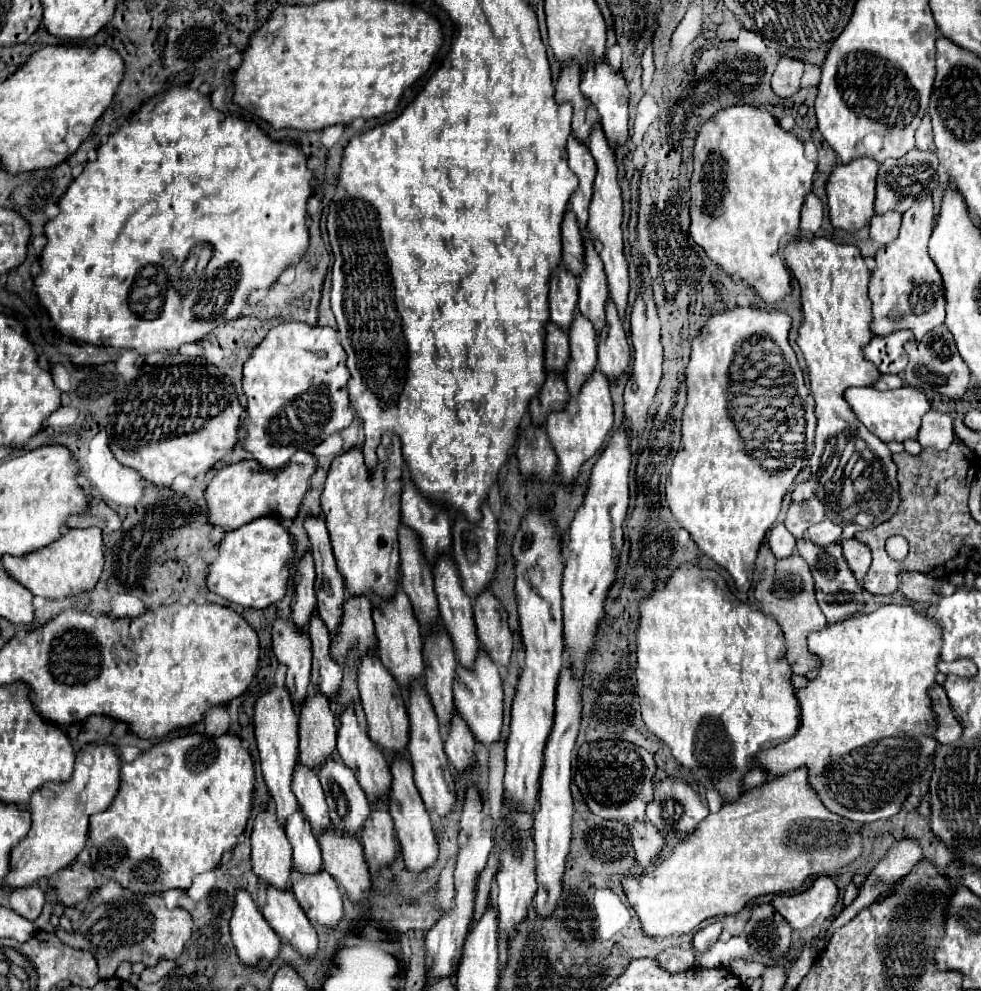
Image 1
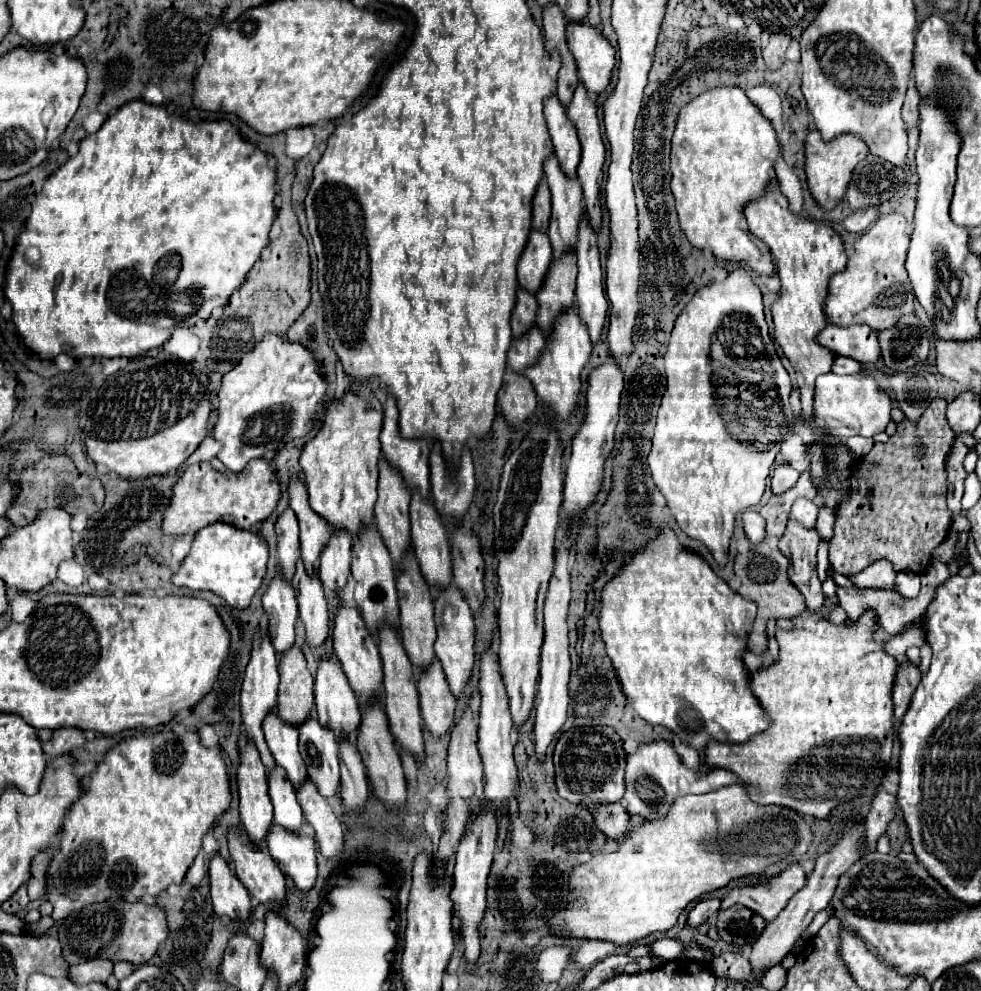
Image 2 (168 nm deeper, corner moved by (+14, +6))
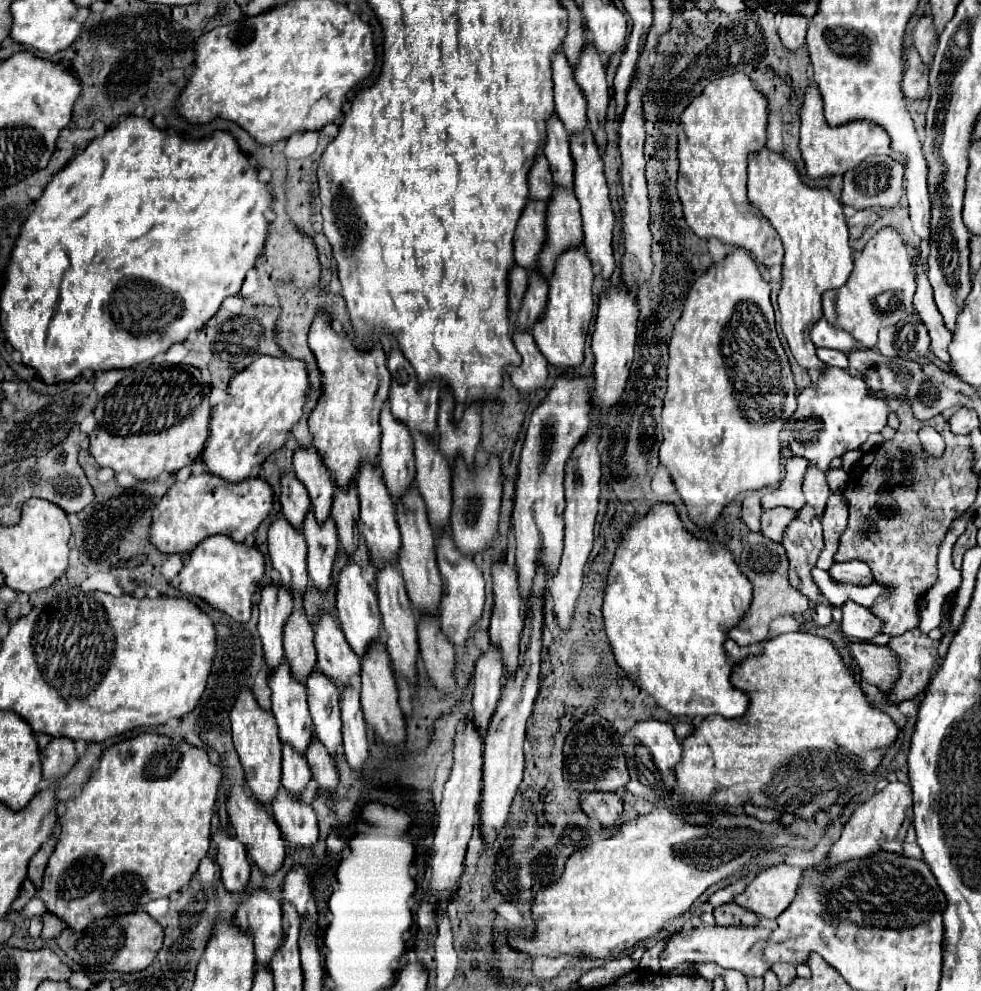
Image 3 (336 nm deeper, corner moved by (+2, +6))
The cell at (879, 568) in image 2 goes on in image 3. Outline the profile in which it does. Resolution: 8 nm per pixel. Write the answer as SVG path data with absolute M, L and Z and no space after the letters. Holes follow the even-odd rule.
M846 561L846 563L834 563L828 569L830 577L836 583L852 583L852 585L870 585L874 583L872 571L864 561Z

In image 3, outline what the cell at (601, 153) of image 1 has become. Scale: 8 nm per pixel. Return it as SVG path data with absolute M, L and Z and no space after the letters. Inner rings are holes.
M586 43L578 65L574 67L574 77L584 91L588 101L588 125L594 133L596 145L600 149L606 147L606 133L604 133L604 117L608 109L608 83L606 83L606 69L602 57L596 53L592 43Z

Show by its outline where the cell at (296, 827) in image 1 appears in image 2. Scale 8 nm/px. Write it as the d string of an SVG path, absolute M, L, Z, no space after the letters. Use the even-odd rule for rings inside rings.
M276 767L272 777L268 777L270 799L274 805L274 823L290 833L298 833L302 827L302 809L296 799L296 789L288 781L284 769Z

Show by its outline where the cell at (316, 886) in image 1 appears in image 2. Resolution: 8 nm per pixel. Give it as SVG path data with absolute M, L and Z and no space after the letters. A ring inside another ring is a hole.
M272 825L266 839L268 853L278 863L284 875L288 875L298 891L310 893L316 885L316 841L314 837L302 837L296 833L284 833L278 825Z

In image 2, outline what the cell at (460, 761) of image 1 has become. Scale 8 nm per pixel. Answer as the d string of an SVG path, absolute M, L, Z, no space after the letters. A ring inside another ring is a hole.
M434 661L418 679L420 691L420 713L426 729L434 737L444 737L454 723L456 697L450 693L448 683L444 681L444 671L440 663Z

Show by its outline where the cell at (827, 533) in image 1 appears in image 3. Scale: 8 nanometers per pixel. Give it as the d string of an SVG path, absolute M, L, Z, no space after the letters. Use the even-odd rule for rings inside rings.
M810 465L808 473L804 477L804 495L808 499L808 505L814 507L816 515L820 517L824 513L824 505L830 495L830 487L826 481L826 473L816 469L816 465Z

